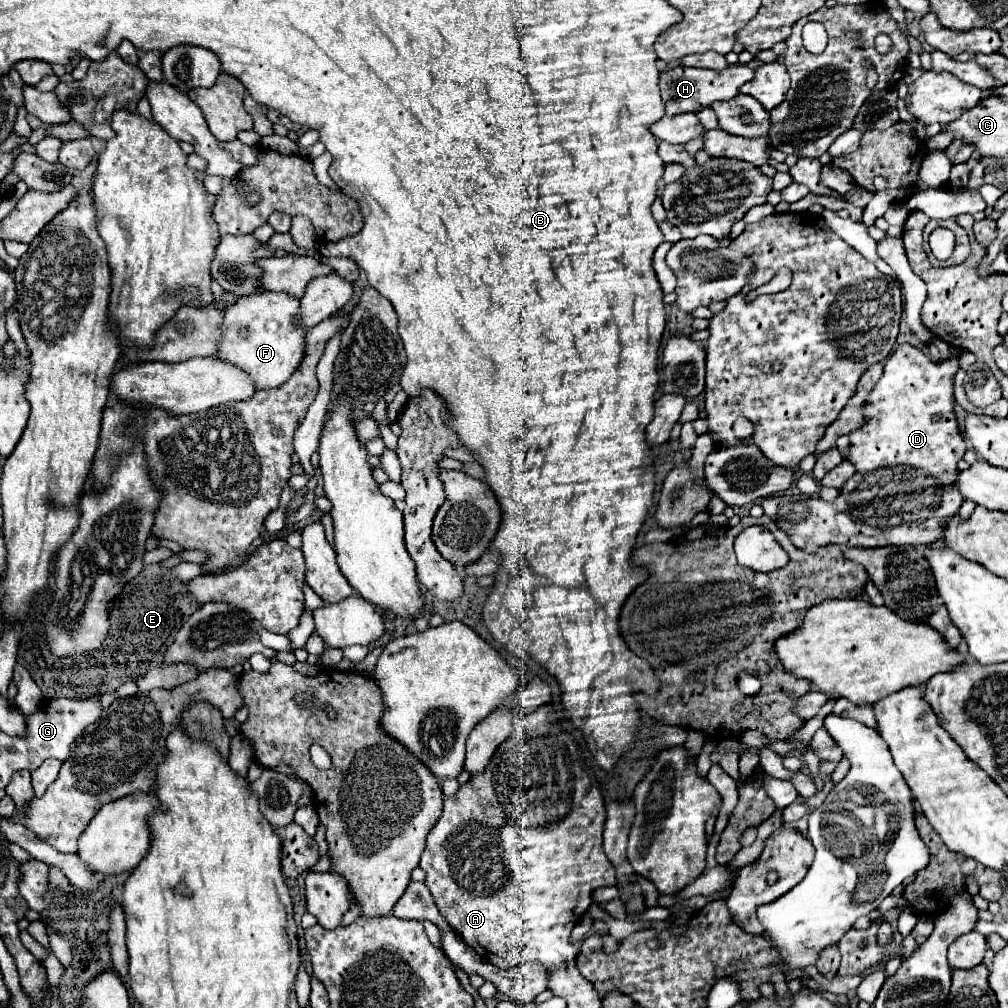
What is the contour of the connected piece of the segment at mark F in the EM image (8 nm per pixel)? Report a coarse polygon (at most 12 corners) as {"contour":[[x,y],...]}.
{"contour":[[299,298],[223,312],[217,358],[279,388],[305,356]]}

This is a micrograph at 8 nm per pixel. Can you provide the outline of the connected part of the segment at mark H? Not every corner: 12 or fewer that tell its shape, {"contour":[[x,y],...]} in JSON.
{"contour":[[745,64],[659,74],[665,114],[699,112],[739,94]]}

